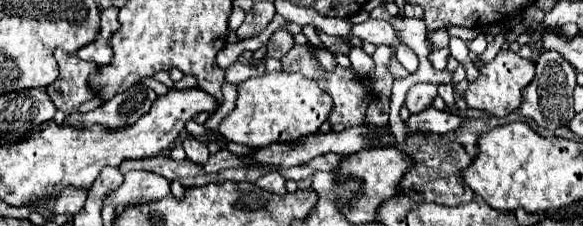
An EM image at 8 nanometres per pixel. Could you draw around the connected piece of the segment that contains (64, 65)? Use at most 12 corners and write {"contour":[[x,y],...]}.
{"contour":[[55,50],[59,76],[45,88],[57,110],[77,112],[93,98],[99,66]]}

